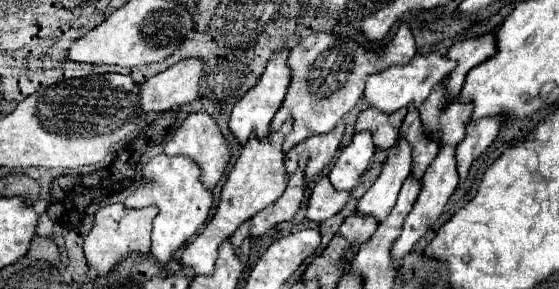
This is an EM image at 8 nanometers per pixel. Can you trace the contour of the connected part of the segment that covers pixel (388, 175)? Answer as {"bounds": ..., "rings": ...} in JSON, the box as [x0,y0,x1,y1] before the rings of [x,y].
{"bounds":[355,140,411,222],"rings":[[[401,140],[389,152],[379,178],[359,200],[355,212],[361,216],[373,216],[377,222],[387,218],[387,214],[395,206],[399,188],[409,172],[411,172],[411,146],[405,140]]]}

